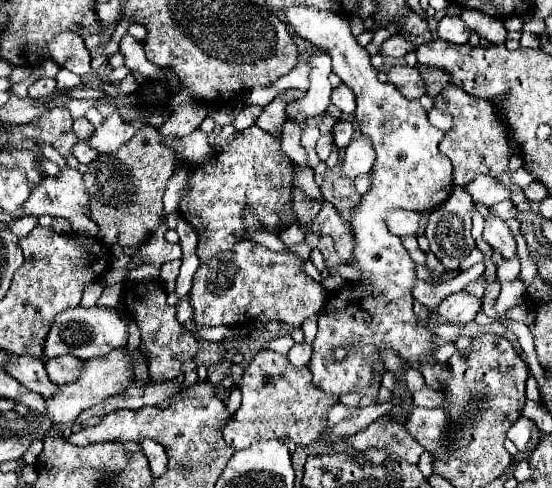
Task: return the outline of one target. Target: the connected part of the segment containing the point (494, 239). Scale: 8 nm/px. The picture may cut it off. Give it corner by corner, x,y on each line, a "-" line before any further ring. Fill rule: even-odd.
490,215
490,219
486,221
486,227
484,227
484,235
482,237
504,259
516,257
516,241
514,241
514,235
512,235
510,227
502,219
498,219
496,215

